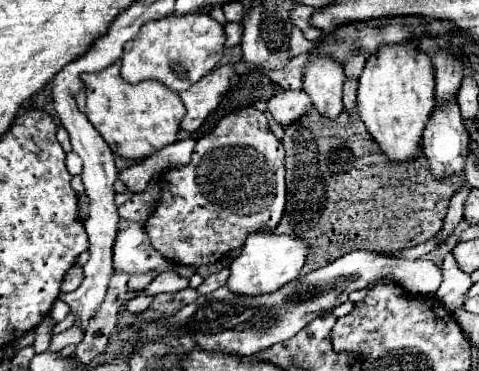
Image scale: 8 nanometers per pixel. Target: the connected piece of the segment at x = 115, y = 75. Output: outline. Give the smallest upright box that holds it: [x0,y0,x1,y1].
[75,63,185,161]

